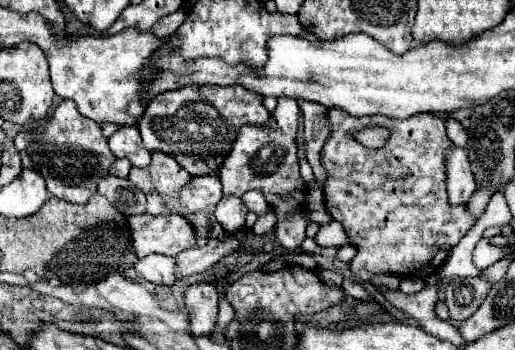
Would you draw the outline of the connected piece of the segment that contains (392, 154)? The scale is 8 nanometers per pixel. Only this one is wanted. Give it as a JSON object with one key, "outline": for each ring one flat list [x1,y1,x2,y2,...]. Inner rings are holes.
{"outline":[[330,109,328,115,332,135,320,151,320,161,328,171,328,181,324,187,324,205,332,219,336,219,344,227,350,245,358,251,354,259,348,263,348,269,362,283,370,281,372,275,398,275,422,279,432,273,438,273,442,263,448,259,450,249,456,247,458,241,476,223,476,217,468,211,468,207,452,207,448,201,444,153,450,147,450,139,446,135,444,119,434,117,430,113,418,113,404,121,390,119,386,115,352,117,342,109],[364,125,392,125,392,137,388,139,384,149,370,151,354,139,354,135]]}

